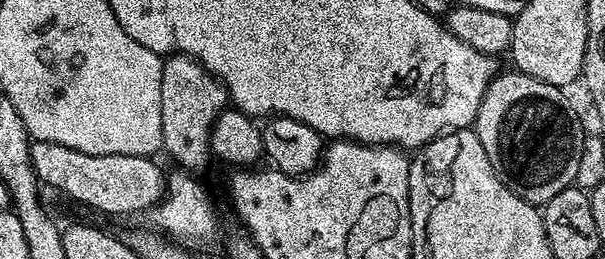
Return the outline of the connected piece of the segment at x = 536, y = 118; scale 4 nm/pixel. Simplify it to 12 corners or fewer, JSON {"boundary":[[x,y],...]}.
{"boundary":[[500,73],[473,129],[499,179],[542,204],[585,129],[560,87]]}

